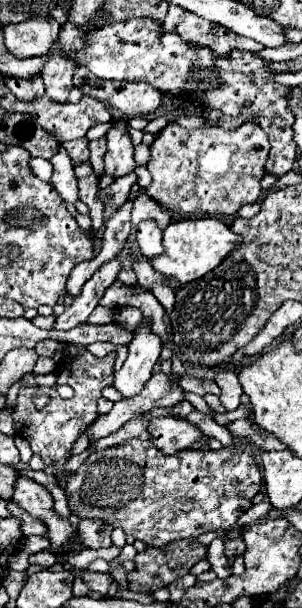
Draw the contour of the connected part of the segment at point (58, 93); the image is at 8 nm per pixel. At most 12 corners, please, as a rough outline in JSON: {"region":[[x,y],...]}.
{"region":[[55,52],[41,68],[45,94],[67,104],[75,62]]}

